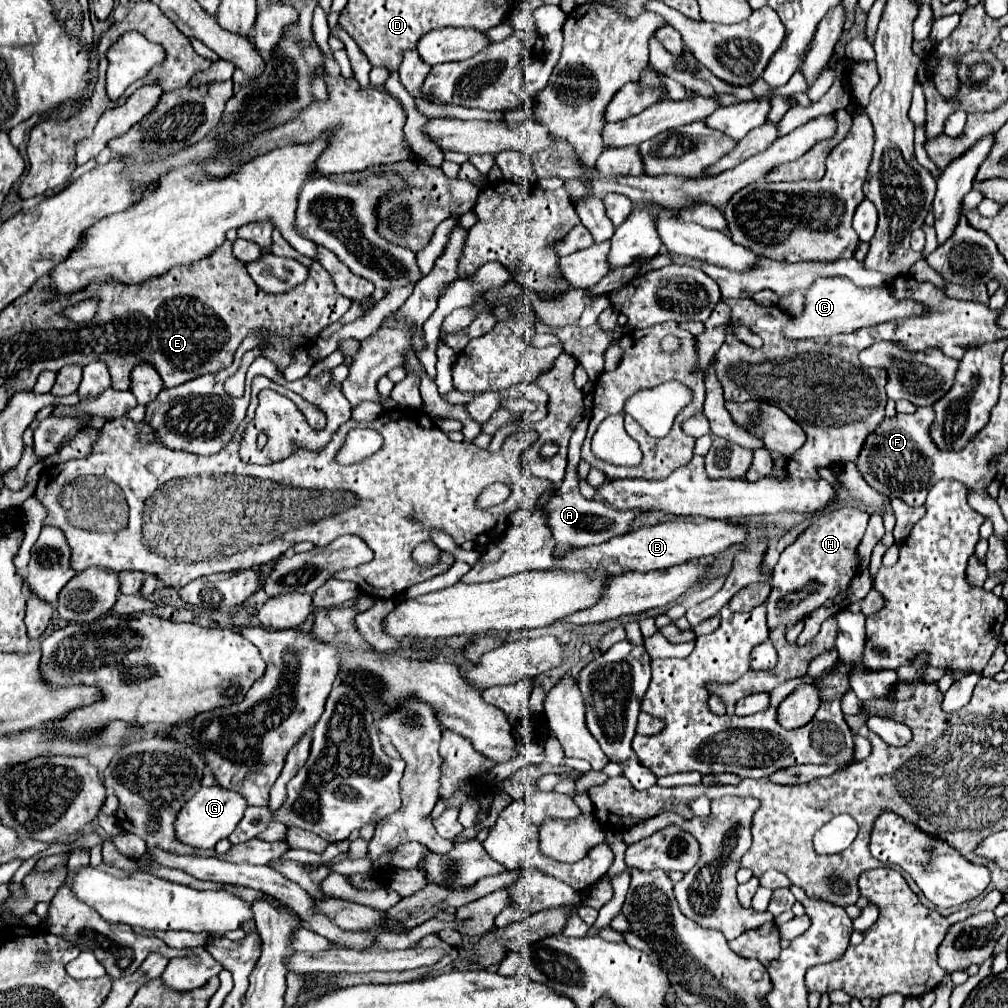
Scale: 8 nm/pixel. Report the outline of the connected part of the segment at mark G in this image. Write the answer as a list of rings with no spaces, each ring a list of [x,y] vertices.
[[[200,788],[186,804],[184,808],[178,812],[176,820],[174,820],[174,832],[176,838],[192,848],[200,848],[200,850],[212,850],[216,846],[218,840],[226,838],[232,834],[234,826],[242,820],[244,810],[248,808],[246,800],[232,790],[226,788]]]

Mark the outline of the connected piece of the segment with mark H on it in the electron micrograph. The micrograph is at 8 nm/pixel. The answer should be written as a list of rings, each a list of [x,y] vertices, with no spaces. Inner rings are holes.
[[[842,508],[836,512],[826,512],[818,516],[812,526],[800,534],[800,538],[790,544],[774,566],[772,592],[766,600],[768,606],[768,628],[780,624],[792,626],[800,618],[808,616],[812,610],[822,606],[826,600],[836,598],[846,590],[856,574],[858,546],[868,524],[868,514],[856,508]]]

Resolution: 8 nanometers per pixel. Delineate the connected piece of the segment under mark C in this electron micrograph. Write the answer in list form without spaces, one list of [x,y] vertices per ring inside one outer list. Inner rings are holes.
[[[820,278],[814,280],[812,288],[804,292],[804,312],[800,316],[790,316],[790,324],[784,328],[784,338],[790,340],[806,340],[806,338],[822,338],[834,334],[848,334],[866,326],[876,326],[892,318],[908,318],[920,316],[924,312],[922,304],[912,300],[896,300],[888,286],[878,288],[860,288],[844,278]]]

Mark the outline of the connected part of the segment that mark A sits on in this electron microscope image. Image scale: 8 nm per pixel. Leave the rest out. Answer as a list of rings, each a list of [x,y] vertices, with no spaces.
[[[588,416],[580,420],[576,426],[576,432],[570,438],[568,446],[568,468],[566,468],[566,478],[560,484],[560,490],[554,494],[554,498],[548,504],[548,526],[552,530],[552,536],[556,542],[566,544],[566,546],[592,546],[592,544],[602,544],[618,534],[624,534],[630,530],[630,524],[636,516],[642,516],[640,510],[626,510],[626,512],[616,512],[612,514],[610,504],[598,504],[594,500],[586,500],[580,490],[578,490],[578,462],[580,462],[580,448],[586,436],[586,426],[588,426]]]

